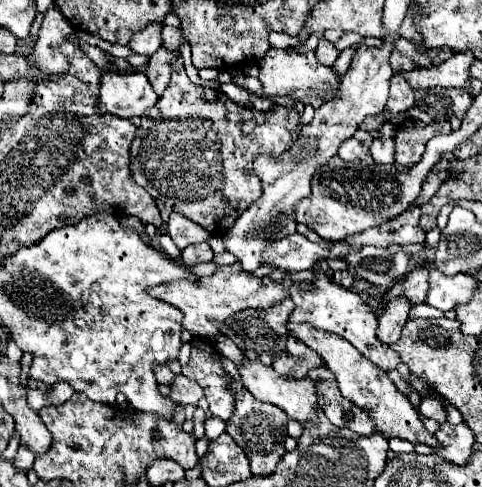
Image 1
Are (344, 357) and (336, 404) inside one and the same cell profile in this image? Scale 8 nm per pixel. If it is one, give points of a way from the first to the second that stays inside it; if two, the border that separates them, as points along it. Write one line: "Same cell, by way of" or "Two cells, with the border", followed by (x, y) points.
Two cells, with the border (326, 367), (335, 375), (340, 393), (371, 415), (371, 418), (375, 421), (375, 426), (379, 429), (379, 433)

